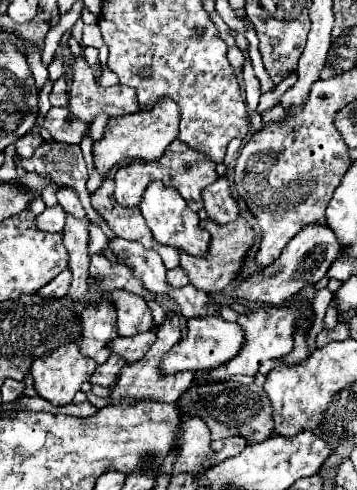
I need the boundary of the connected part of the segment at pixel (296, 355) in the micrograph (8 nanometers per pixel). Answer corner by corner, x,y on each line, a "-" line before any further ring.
296,334
296,338
294,338
294,350
288,356
284,356
282,360
288,362
288,364
298,364
298,362
302,362
306,358
306,352
308,352
308,348
306,348
304,334

